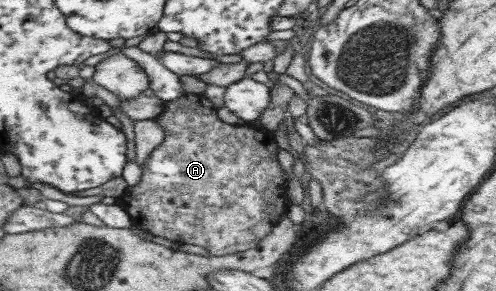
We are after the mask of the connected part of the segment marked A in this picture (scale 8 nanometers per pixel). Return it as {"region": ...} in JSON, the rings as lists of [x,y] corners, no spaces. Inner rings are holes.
{"region":[[[193,92],[166,101],[165,110],[156,118],[166,132],[163,147],[159,146],[147,158],[139,188],[127,189],[117,205],[132,217],[132,224],[153,236],[163,239],[169,236],[173,242],[197,244],[212,256],[229,256],[259,247],[274,232],[275,225],[286,217],[292,203],[273,132],[248,122],[227,124],[217,116],[217,109],[205,95]],[[165,174],[175,176],[175,188],[171,188]]]}

